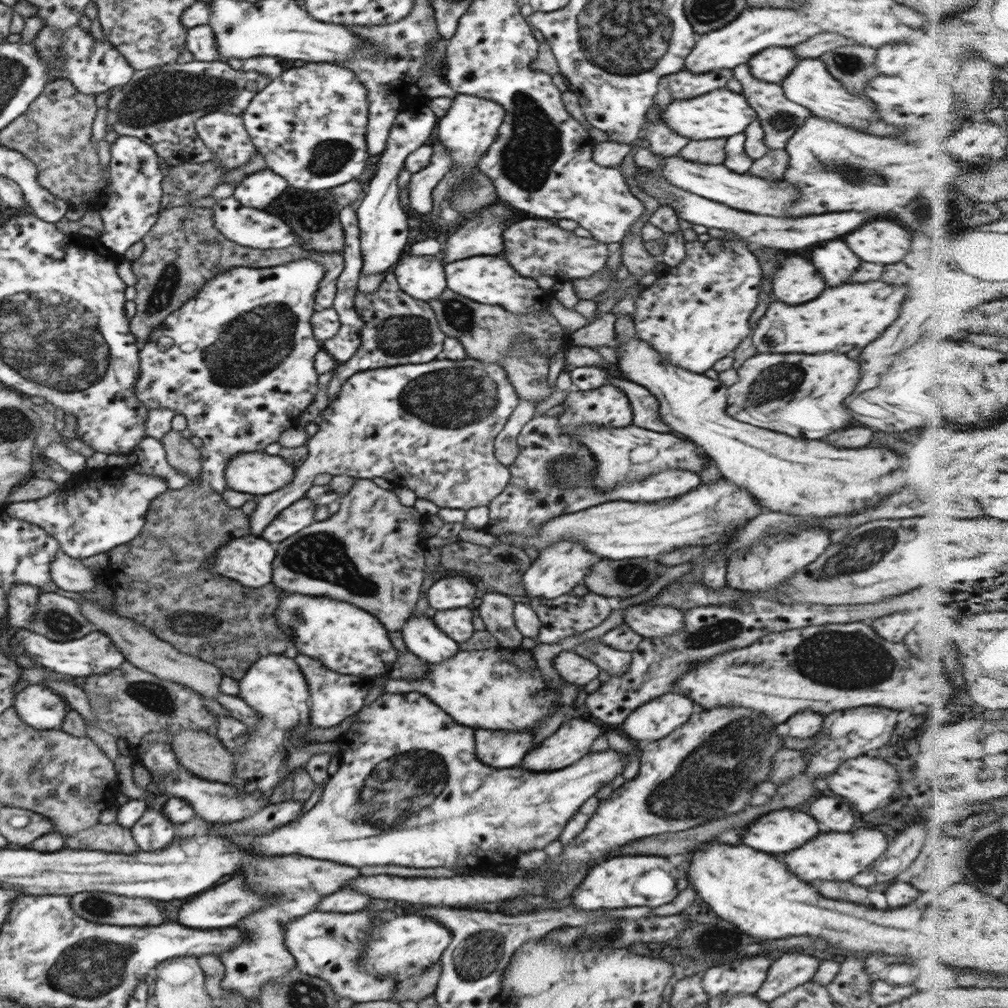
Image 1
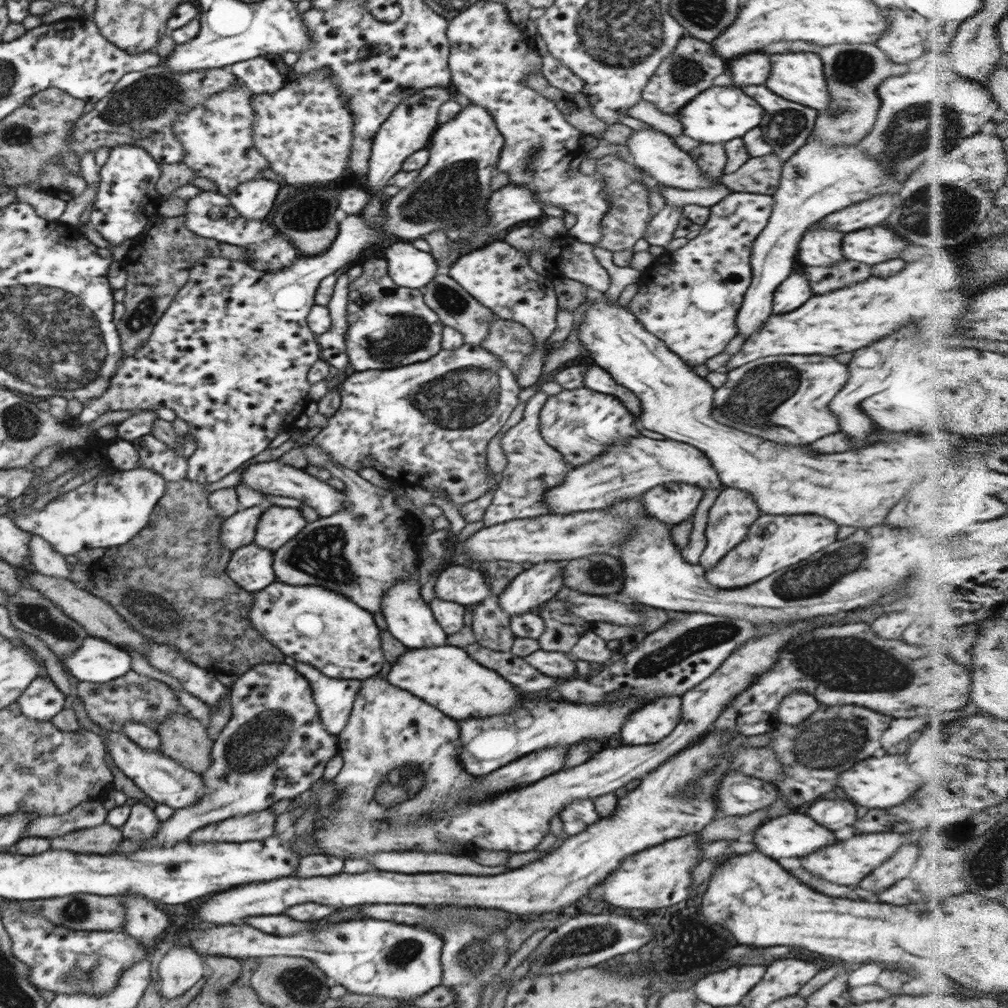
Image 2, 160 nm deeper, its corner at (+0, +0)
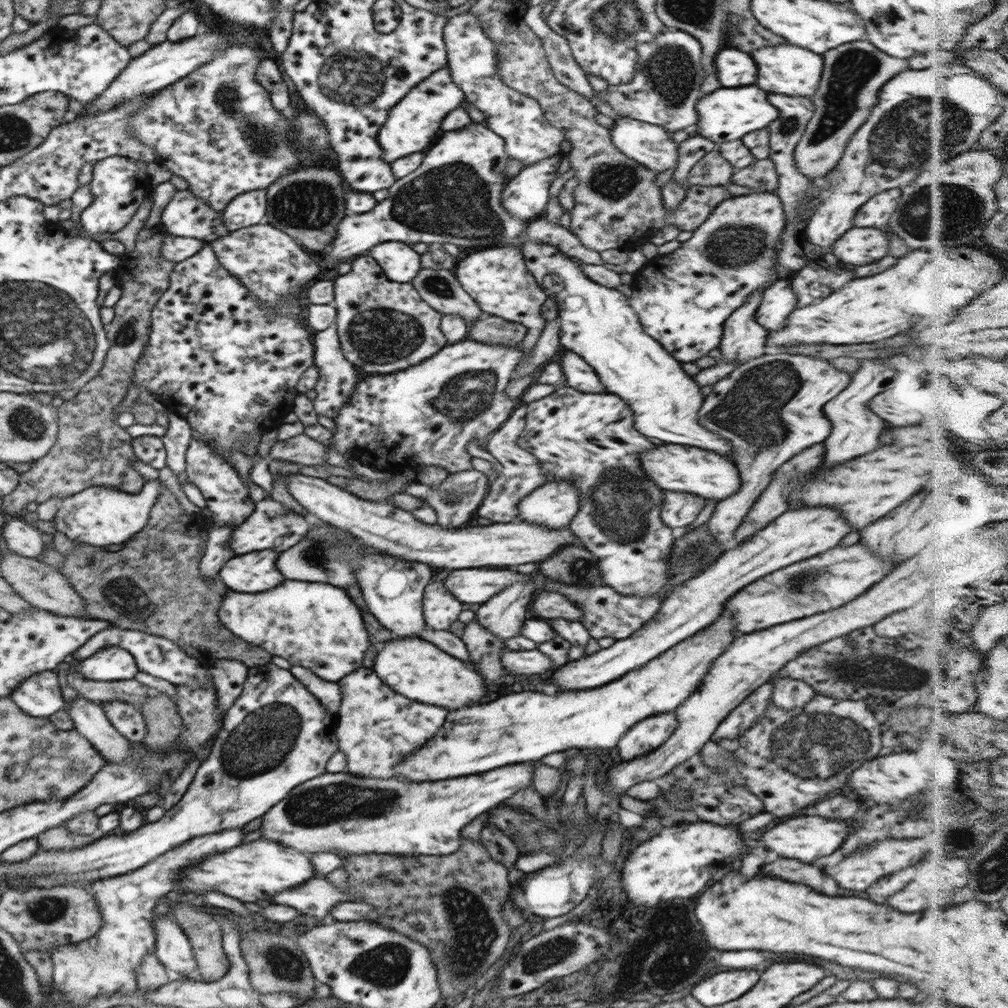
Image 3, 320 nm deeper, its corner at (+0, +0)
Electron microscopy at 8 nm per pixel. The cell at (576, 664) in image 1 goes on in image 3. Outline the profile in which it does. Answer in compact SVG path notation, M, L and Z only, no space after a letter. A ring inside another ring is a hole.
M504 647L501 650L501 663L507 672L536 677L546 677L558 668L552 664L549 656L538 649L512 651Z

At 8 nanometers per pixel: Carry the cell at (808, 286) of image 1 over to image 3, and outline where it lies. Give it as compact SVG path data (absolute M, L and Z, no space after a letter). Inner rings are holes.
M778 278L764 291L762 304L758 306L756 319L767 332L784 329L788 314L796 308L796 294L786 278Z

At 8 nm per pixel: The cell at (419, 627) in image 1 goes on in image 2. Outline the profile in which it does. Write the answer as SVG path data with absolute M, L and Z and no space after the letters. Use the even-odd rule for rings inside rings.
M414 572L410 578L398 580L383 596L381 613L384 615L390 634L408 648L430 648L430 646L444 646L447 634L433 617L422 595L420 595L420 574Z

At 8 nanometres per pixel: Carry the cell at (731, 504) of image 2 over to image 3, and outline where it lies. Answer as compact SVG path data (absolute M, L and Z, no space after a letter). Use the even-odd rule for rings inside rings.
M765 352L763 356L743 363L714 385L697 412L697 423L702 429L728 441L742 480L742 490L718 501L712 517L705 524L718 542L731 544L737 526L750 512L758 496L771 481L772 472L780 464L830 436L832 424L824 416L822 408L848 384L850 374L836 370L826 360ZM776 376L782 376L780 384L774 382L778 380ZM790 384L798 384L798 388L790 390ZM778 386L782 386L782 390L776 392L774 388ZM786 392L788 396L784 400L782 396Z

